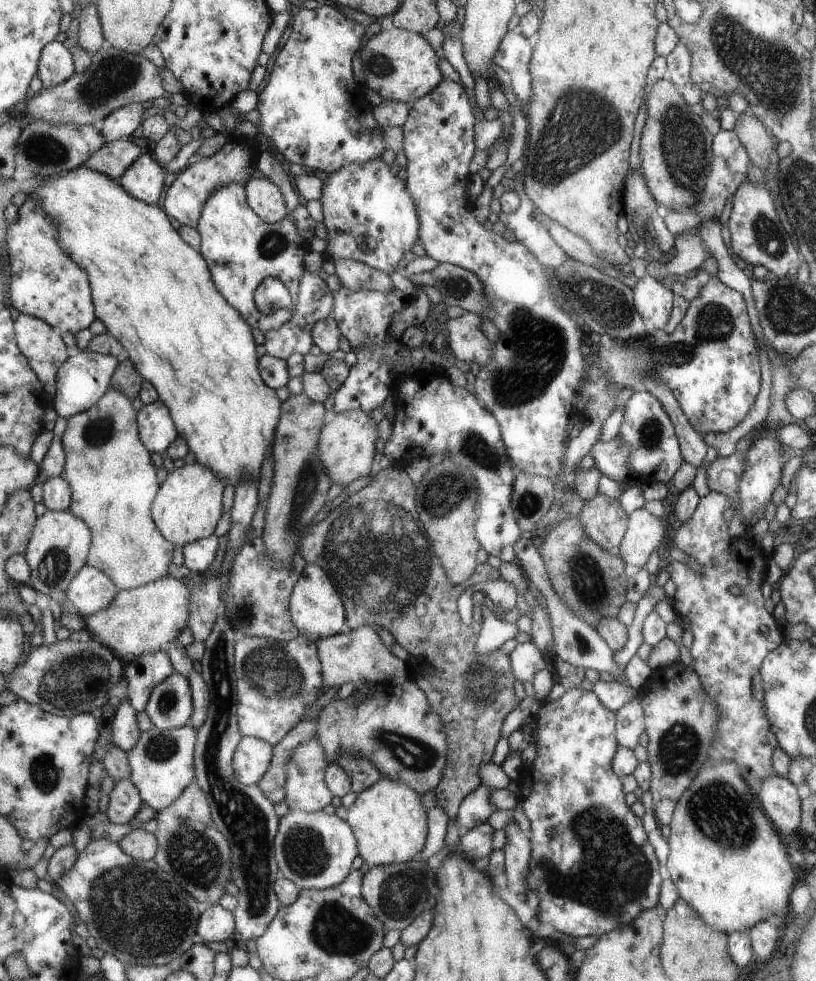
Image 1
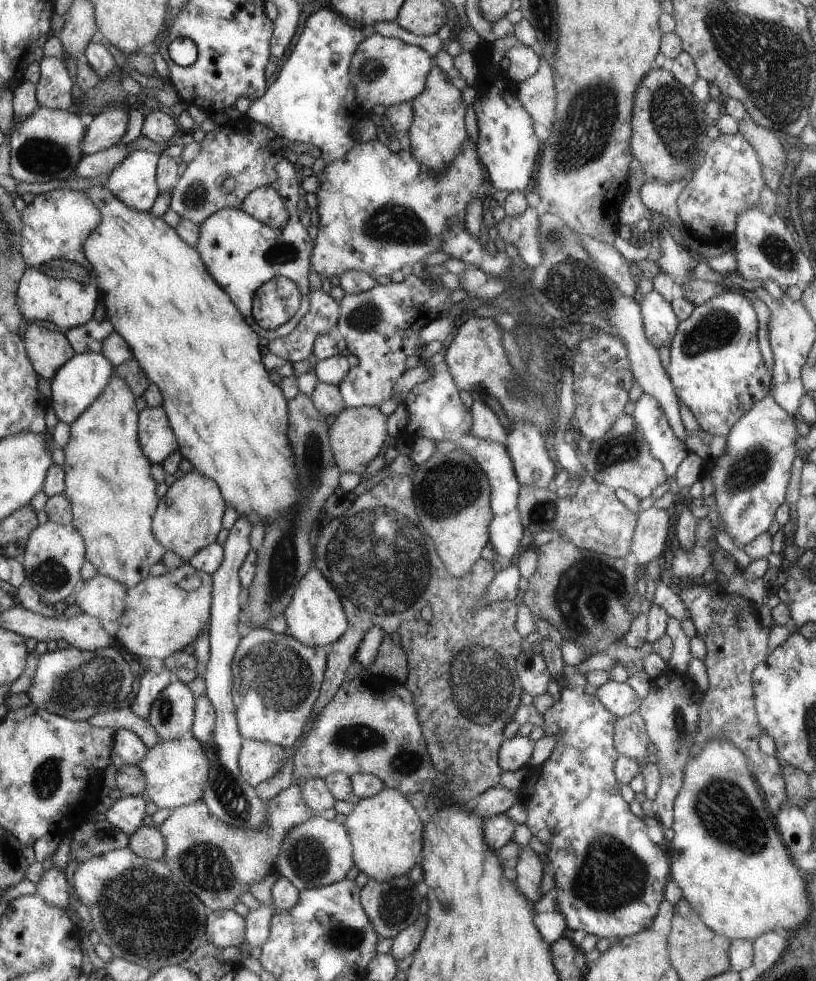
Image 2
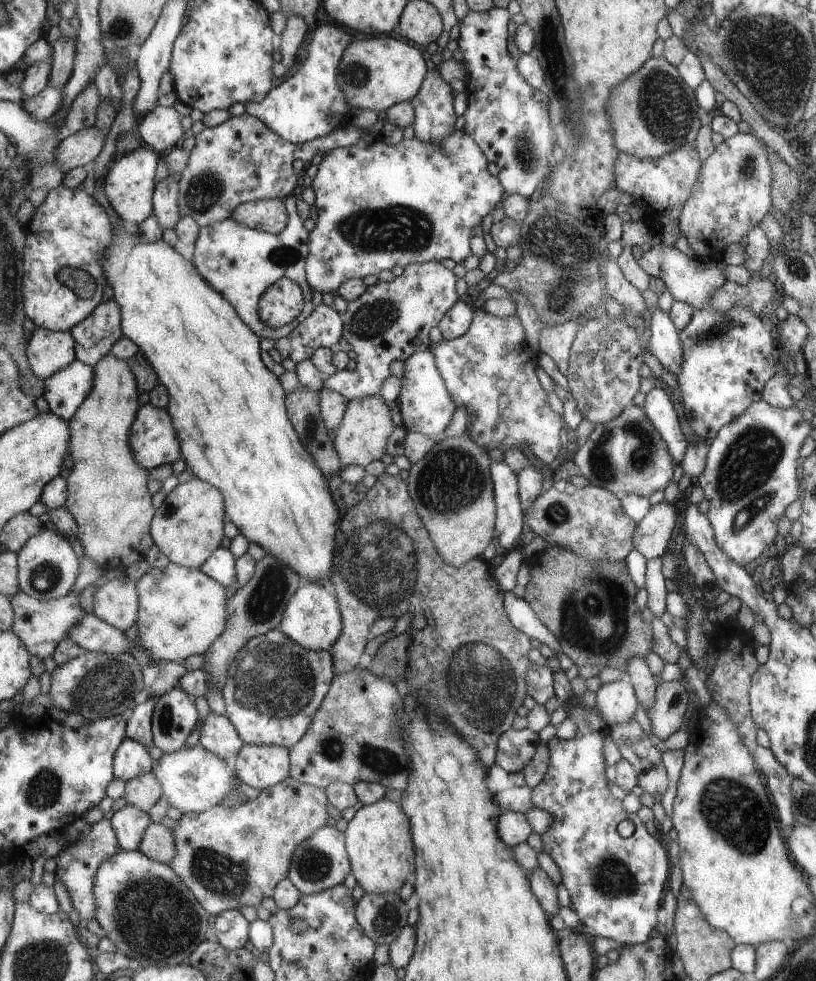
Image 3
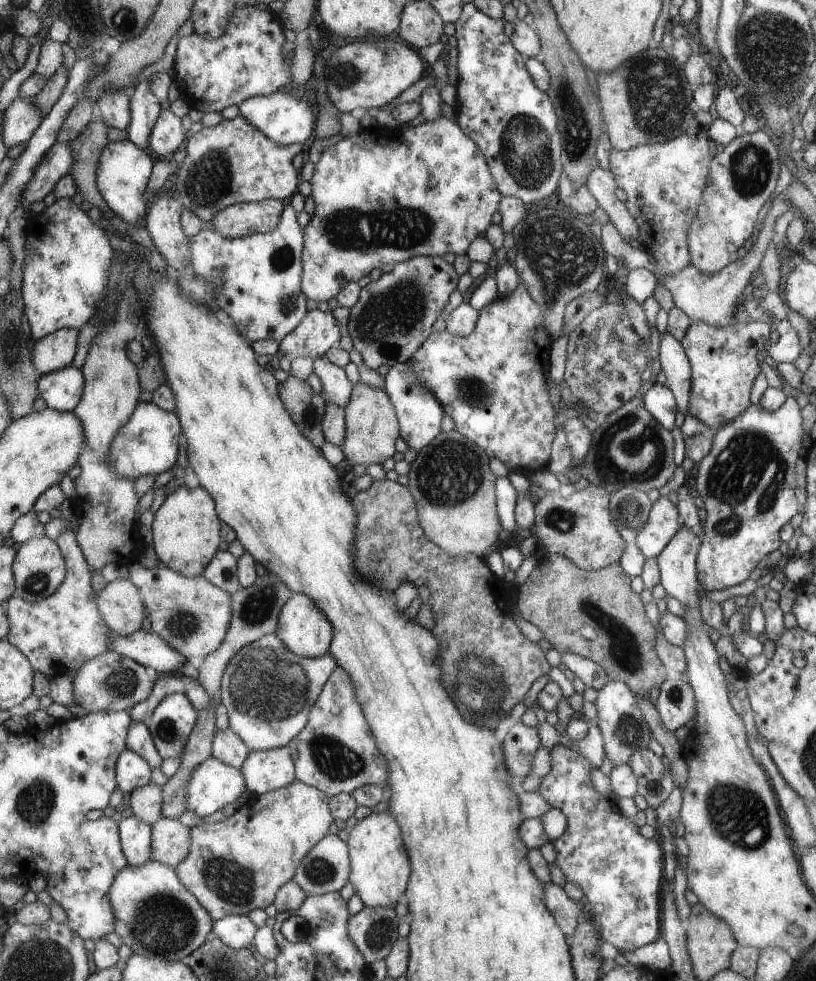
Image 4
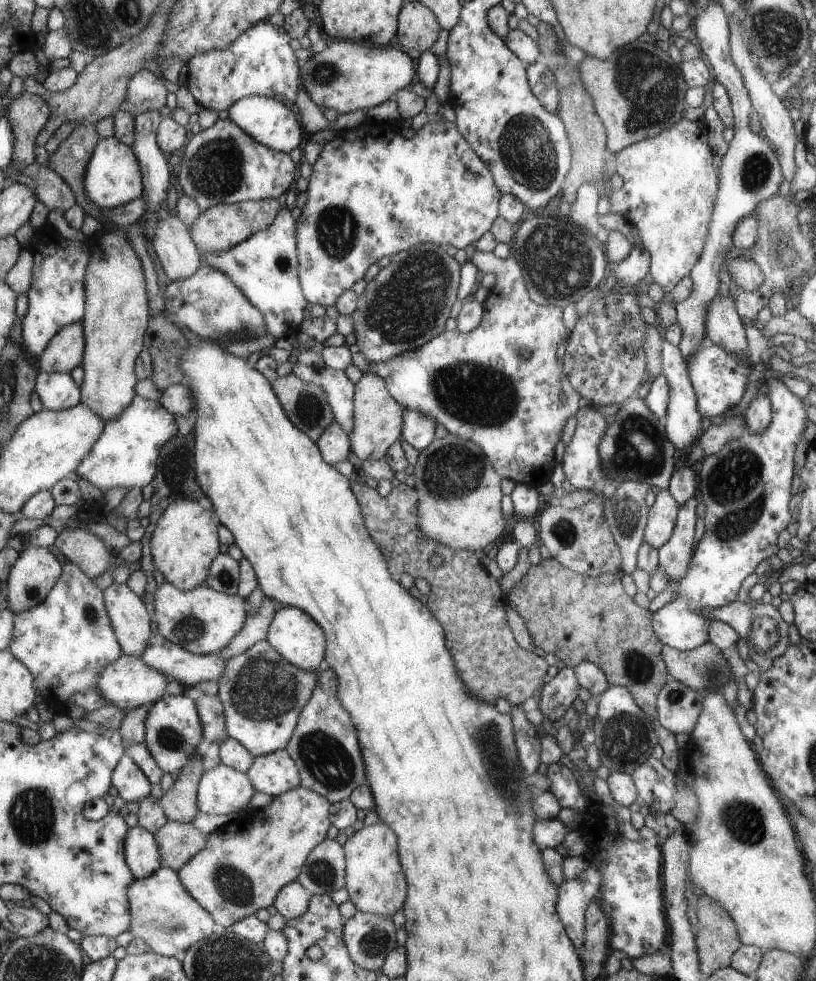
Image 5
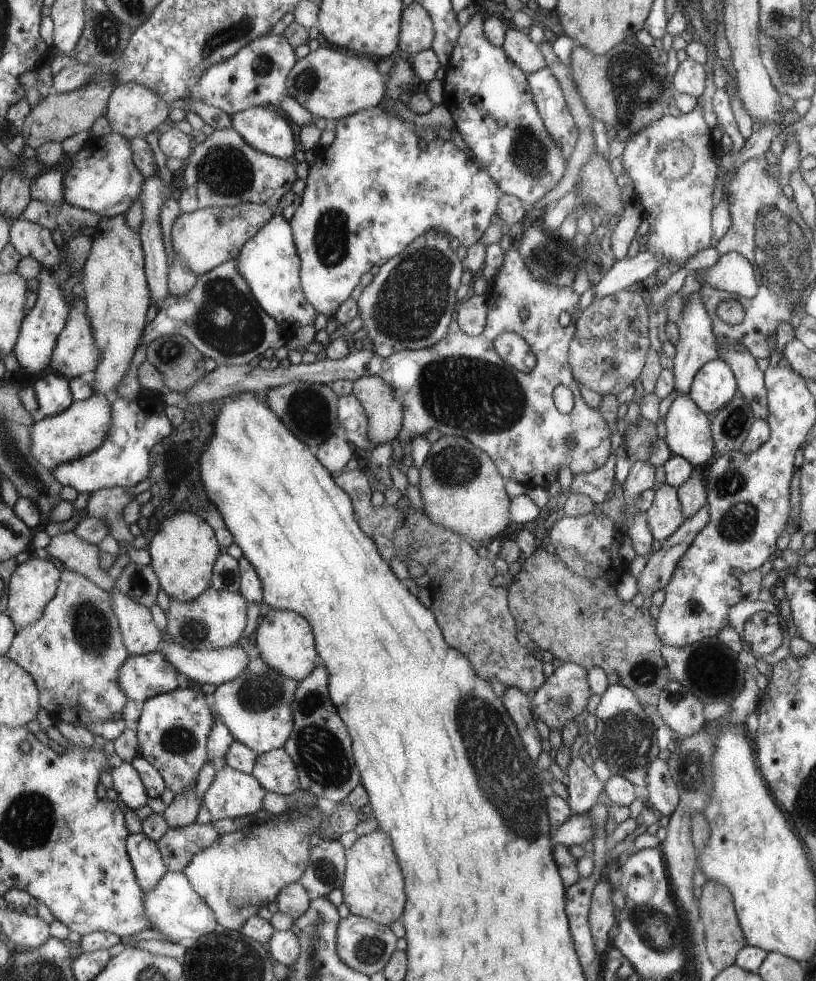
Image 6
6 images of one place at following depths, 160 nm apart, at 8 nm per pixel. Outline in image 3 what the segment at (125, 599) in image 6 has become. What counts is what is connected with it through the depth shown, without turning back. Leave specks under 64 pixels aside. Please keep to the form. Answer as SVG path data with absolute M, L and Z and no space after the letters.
M126 576L107 581L94 594L93 613L121 630L129 630L137 624L139 609L136 581Z

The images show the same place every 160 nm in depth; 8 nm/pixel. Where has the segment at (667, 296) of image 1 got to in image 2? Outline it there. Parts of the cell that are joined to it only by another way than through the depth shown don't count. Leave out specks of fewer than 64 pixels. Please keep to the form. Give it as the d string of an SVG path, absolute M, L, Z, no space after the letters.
M652 290L642 297L639 306L646 338L657 349L660 346L669 348L678 325L675 315L671 311L670 302L666 302L657 292Z

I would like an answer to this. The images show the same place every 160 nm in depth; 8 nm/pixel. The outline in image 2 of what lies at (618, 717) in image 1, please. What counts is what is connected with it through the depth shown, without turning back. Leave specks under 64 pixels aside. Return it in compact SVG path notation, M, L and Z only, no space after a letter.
M636 713L616 718L612 739L614 749L619 755L636 760L640 768L645 766L648 755L646 748L650 740L641 716Z

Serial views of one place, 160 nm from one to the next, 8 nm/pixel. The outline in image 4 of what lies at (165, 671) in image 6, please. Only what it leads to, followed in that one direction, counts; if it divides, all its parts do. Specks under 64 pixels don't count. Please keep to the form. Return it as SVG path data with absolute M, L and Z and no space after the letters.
M109 650L84 663L77 671L73 687L75 703L89 713L124 711L125 708L132 708L137 703L147 700L161 677L162 674L153 667L146 667L132 658Z

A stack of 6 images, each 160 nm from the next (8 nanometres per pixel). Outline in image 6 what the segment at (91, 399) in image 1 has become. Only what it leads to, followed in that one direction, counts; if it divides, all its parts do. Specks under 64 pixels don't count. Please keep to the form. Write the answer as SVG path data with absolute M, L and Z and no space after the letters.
M47 374L33 384L38 404L39 416L45 418L61 414L74 404L69 379L63 375Z

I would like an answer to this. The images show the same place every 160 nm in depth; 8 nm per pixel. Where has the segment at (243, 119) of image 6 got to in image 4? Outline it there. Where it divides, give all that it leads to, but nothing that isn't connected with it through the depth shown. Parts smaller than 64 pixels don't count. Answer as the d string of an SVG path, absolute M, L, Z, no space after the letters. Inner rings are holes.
M273 93L270 95L257 95L248 98L240 104L241 115L249 122L259 127L271 140L289 146L295 143L307 143L309 136L315 130L317 120L317 102L305 98L297 98L295 94ZM315 104L316 108L312 108Z

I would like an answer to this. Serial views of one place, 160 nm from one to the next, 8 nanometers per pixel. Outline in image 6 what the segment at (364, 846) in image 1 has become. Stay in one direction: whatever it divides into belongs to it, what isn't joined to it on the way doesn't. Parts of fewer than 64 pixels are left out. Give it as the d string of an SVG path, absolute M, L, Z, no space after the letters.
M381 828L371 834L358 837L355 844L346 849L348 863L346 880L341 888L343 902L351 914L361 915L380 925L391 926L397 918L403 916L407 894L405 894L405 878L393 840Z

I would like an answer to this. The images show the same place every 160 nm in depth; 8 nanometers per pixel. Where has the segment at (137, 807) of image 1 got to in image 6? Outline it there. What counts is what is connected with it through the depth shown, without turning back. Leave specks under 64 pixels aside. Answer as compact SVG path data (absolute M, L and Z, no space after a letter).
M144 832L130 834L128 851L138 874L138 883L145 893L151 892L169 872L158 843Z

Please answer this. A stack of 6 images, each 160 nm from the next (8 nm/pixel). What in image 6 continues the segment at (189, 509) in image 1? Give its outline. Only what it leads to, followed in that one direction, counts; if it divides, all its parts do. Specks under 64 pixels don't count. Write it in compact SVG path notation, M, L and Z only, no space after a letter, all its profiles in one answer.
M180 512L168 518L147 547L162 590L170 598L181 602L194 601L201 596L211 587L214 568L221 554L219 545L218 534L202 516Z

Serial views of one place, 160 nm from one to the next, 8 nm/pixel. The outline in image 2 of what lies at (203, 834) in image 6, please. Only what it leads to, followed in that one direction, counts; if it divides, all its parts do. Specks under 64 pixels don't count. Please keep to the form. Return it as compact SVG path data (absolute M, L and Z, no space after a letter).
M143 825L131 838L129 847L144 859L161 861L166 855L166 838L159 826Z

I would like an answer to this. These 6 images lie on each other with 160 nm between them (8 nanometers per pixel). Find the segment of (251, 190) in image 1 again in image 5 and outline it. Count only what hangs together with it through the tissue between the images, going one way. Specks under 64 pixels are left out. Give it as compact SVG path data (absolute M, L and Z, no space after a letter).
M280 199L243 201L232 205L215 205L209 210L202 211L201 216L188 229L201 255L211 251L222 253L247 240L252 234L271 226L282 208Z

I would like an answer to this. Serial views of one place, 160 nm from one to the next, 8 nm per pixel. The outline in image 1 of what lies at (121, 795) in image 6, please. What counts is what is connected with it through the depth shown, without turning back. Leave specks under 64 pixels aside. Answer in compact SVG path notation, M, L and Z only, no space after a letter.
M126 700L121 702L112 720L110 728L113 744L129 753L137 746L142 733L137 724L137 710Z

